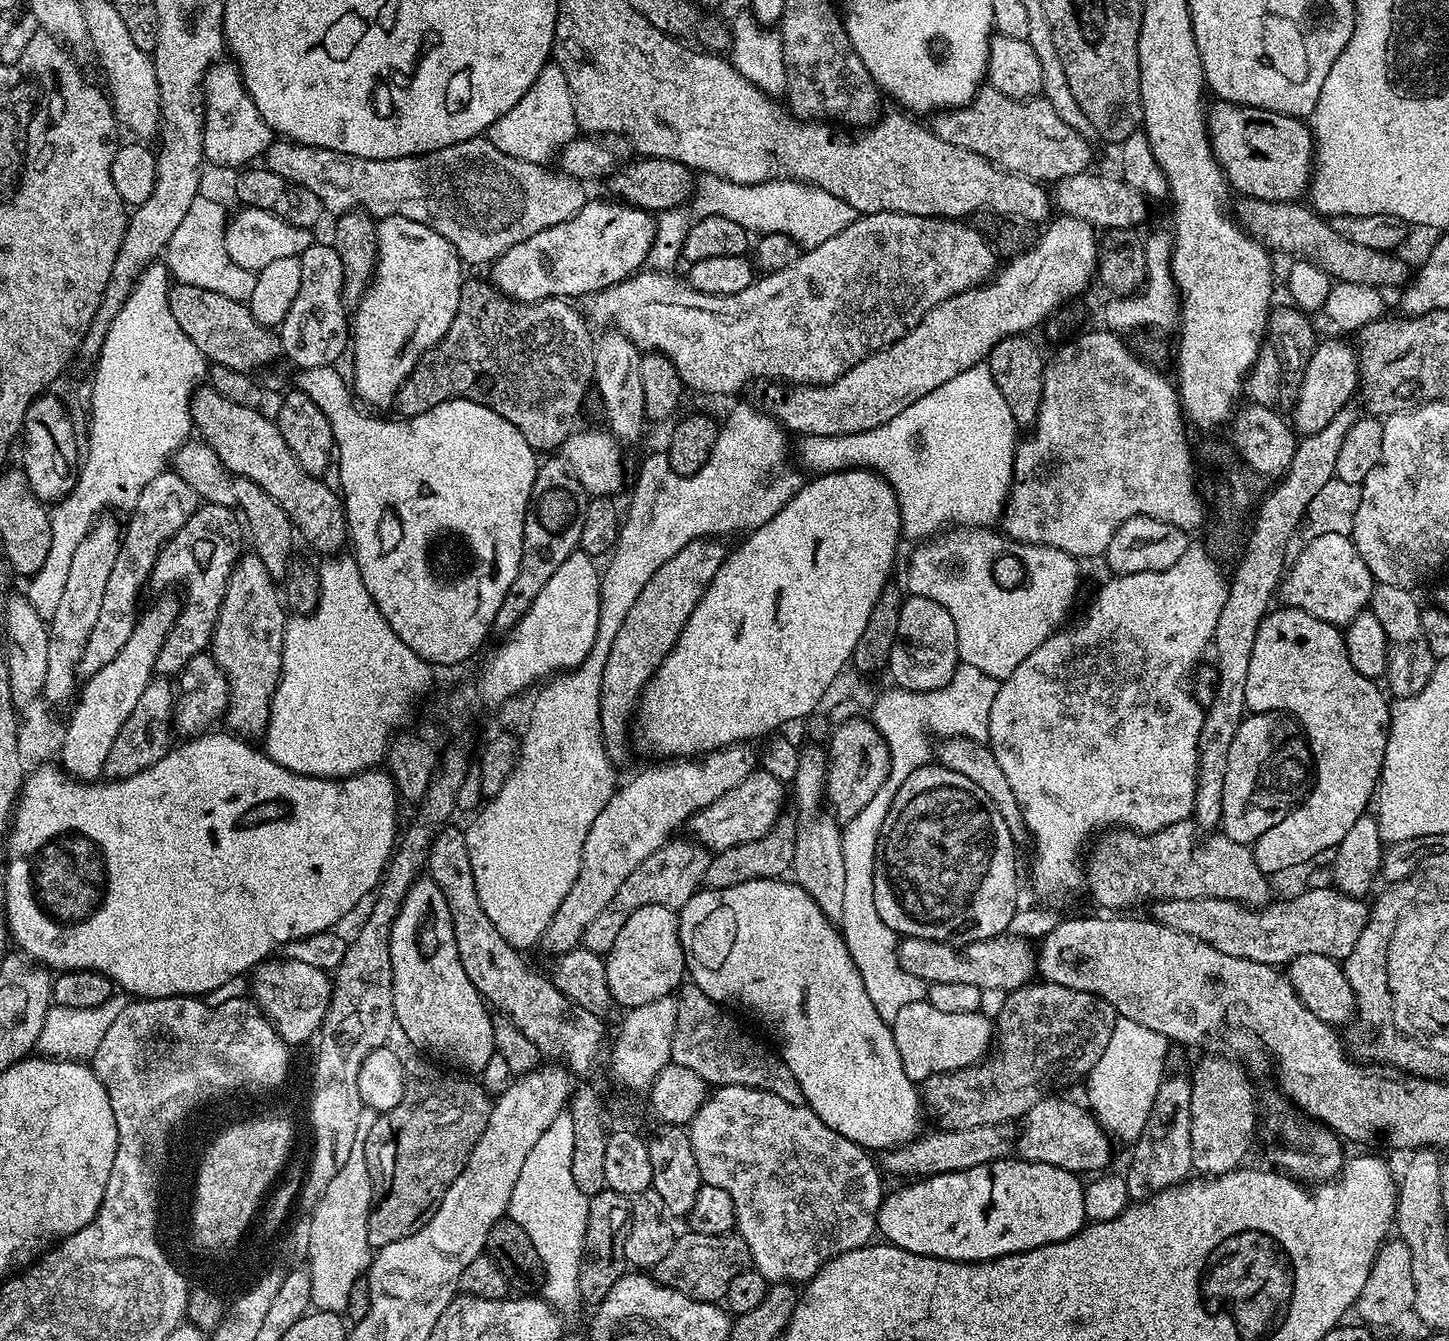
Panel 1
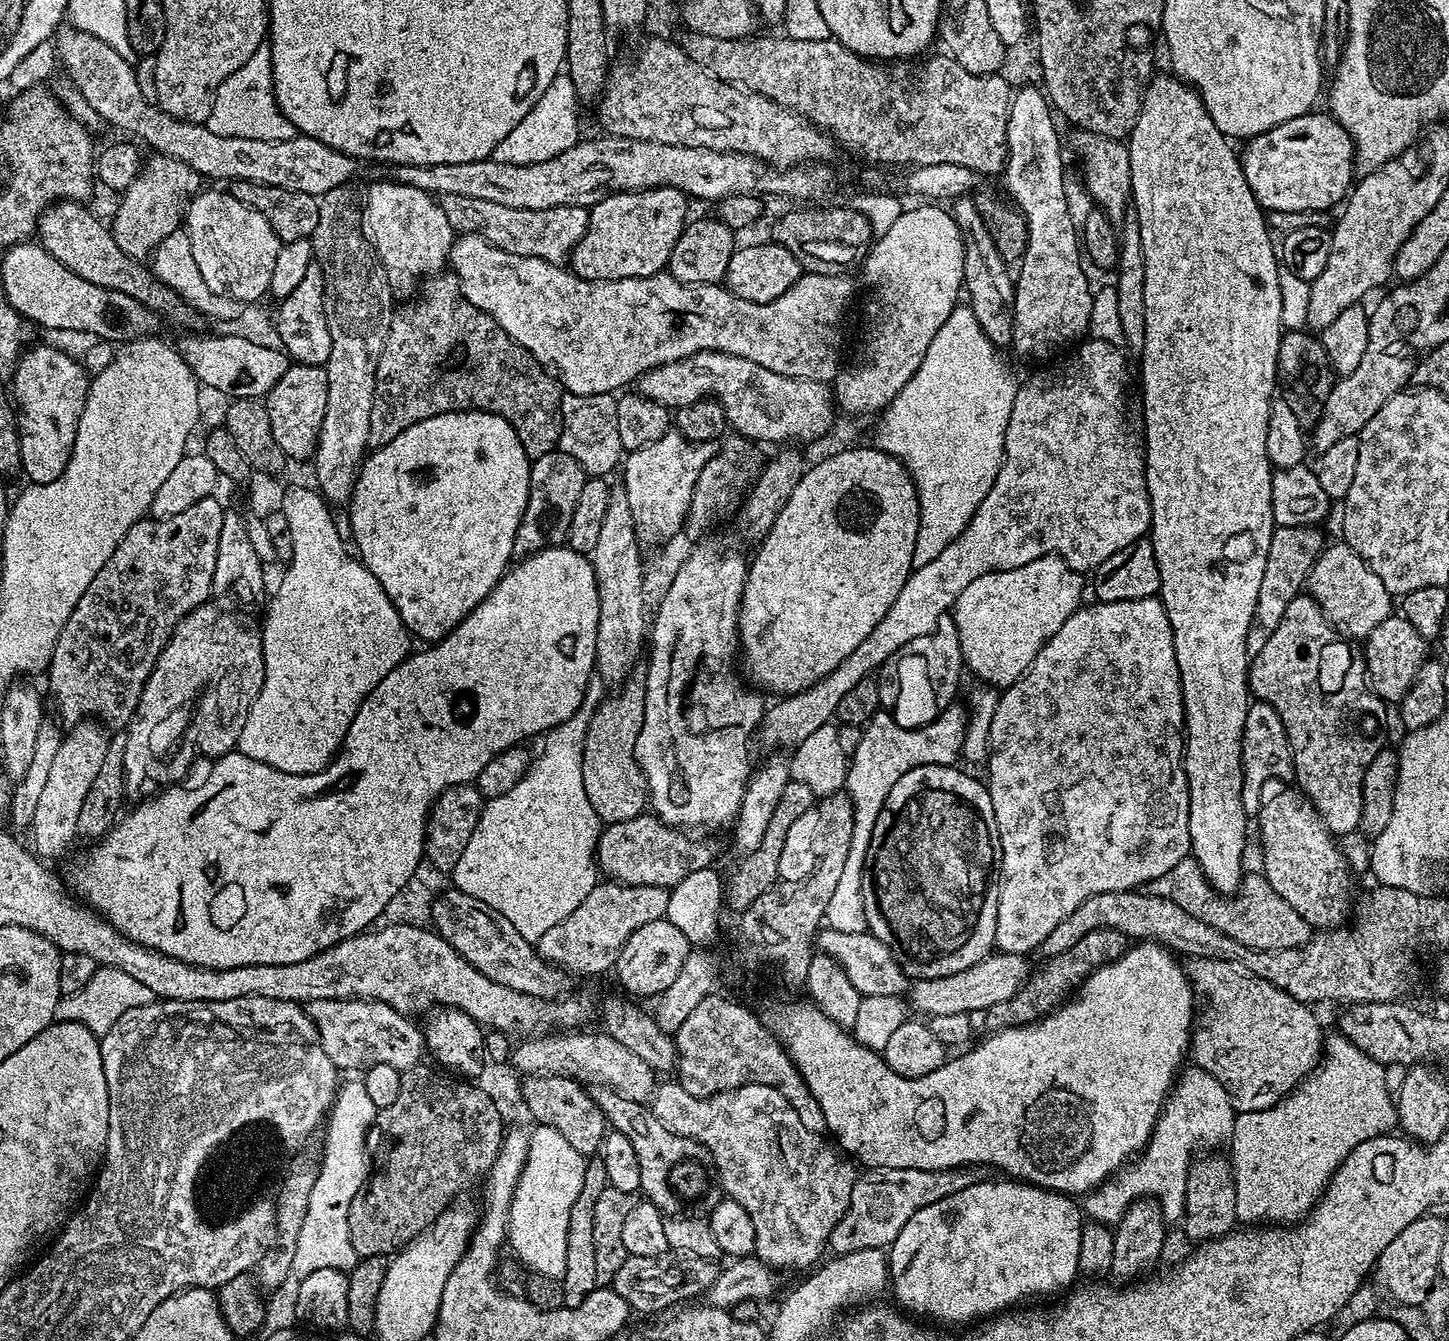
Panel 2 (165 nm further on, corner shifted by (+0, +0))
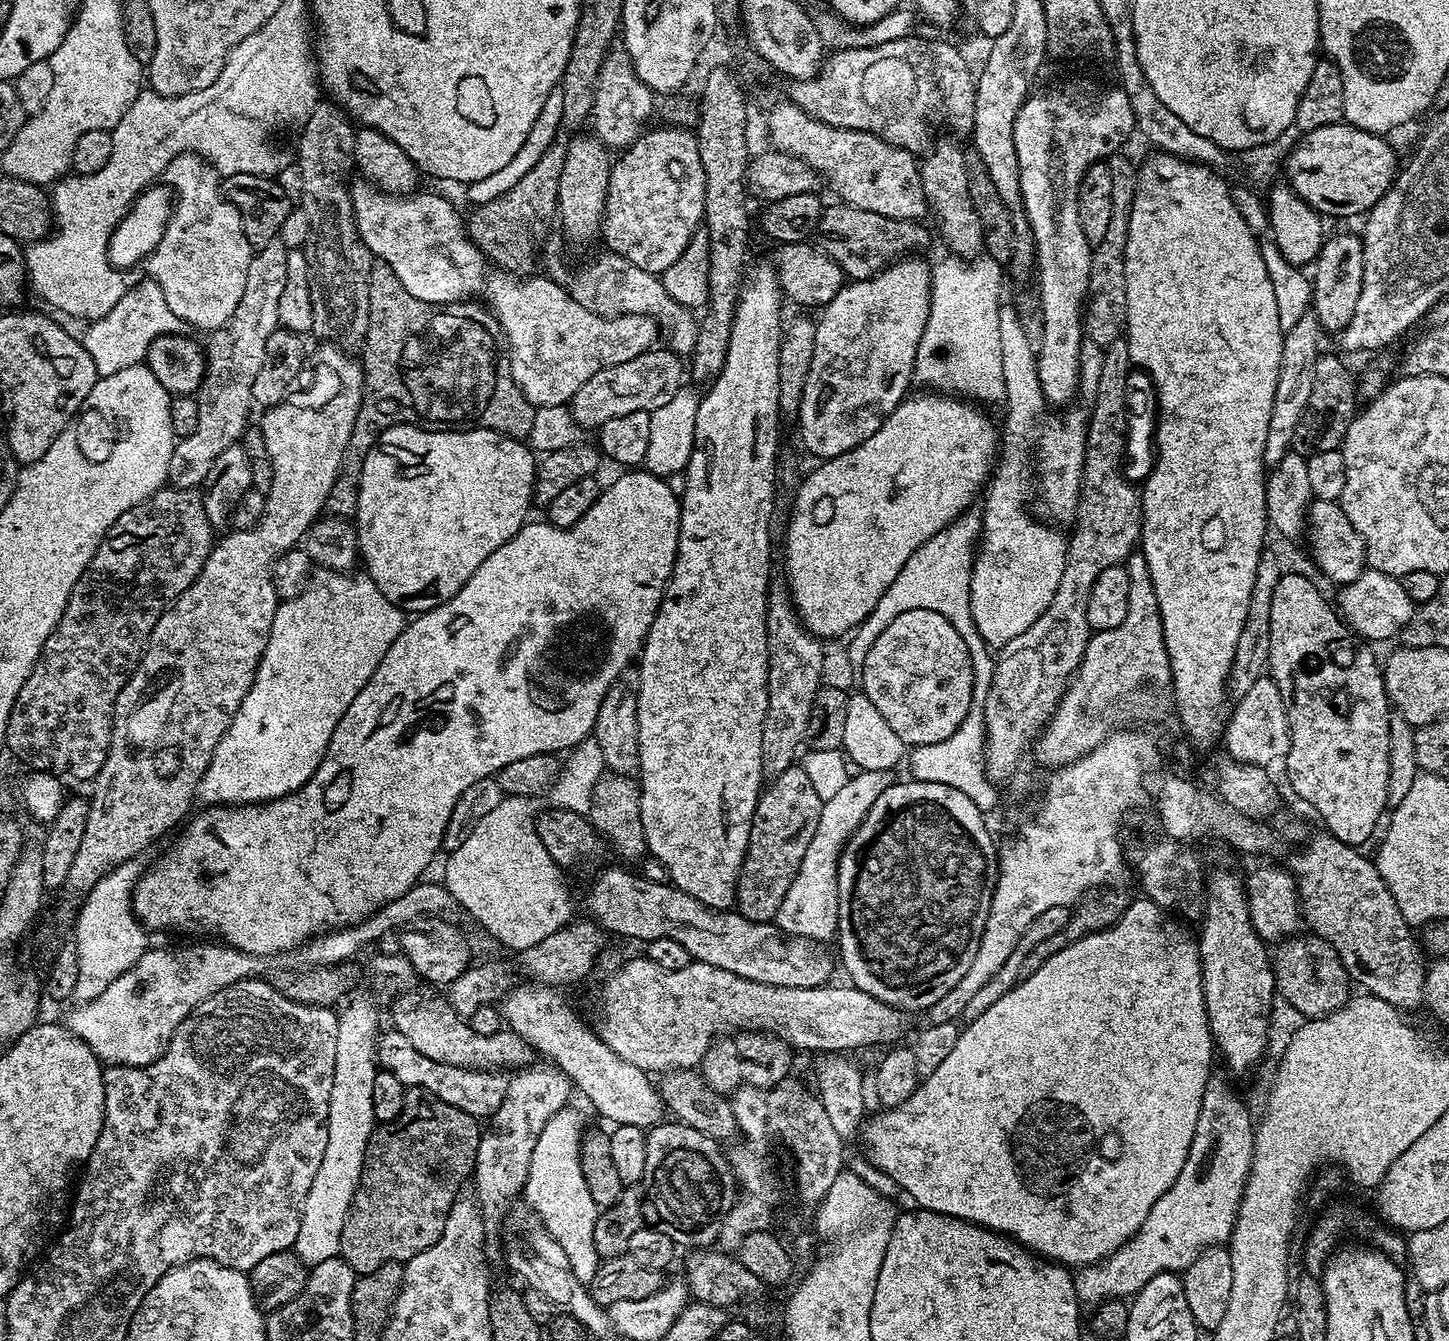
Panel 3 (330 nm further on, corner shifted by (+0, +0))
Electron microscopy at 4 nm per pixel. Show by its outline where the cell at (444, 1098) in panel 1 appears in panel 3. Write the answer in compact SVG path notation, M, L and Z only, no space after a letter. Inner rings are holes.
M421 1088L407 1089L404 1094L402 1114L398 1114L398 1118L394 1118L389 1124L380 1124L373 1131L371 1138L368 1139L366 1154L362 1162L362 1174L358 1178L358 1186L354 1190L354 1198L348 1211L348 1217L342 1226L340 1259L346 1261L359 1275L365 1276L370 1274L370 1270L378 1270L378 1266L382 1266L386 1262L394 1262L395 1260L407 1262L410 1258L422 1254L422 1250L430 1250L430 1246L434 1246L434 1242L438 1242L438 1238L442 1238L442 1230L446 1226L446 1218L450 1214L450 1206L461 1195L460 1187L463 1186L464 1179L467 1176L469 1179L473 1175L476 1167L476 1151L480 1145L481 1135L481 1121L475 1116L466 1114L466 1110L458 1110L458 1106L450 1106L450 1102L442 1102L437 1096Z

